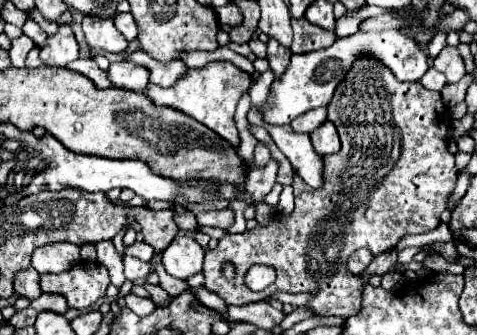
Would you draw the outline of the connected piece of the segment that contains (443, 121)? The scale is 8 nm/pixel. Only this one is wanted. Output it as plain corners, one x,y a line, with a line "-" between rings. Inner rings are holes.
361,59
357,65
353,65
353,69
345,75
345,79
341,81
341,85
337,87
337,93
333,95
333,101
329,103
329,121
337,127
339,131
339,137
341,137
341,151
335,153
335,155
325,155
323,157
323,185
321,189
313,189
309,187
299,175
293,177
293,187
295,187
295,209
289,213
289,215
283,215
283,213
277,213
269,225
257,225
255,229
251,231
245,231
245,233
239,233
239,235
227,235
219,241
219,245
215,249
209,249
205,251
205,267
203,267
203,275
205,275
205,283
203,287
207,291
213,291
217,293
227,305
247,305
247,303
255,303
255,301
263,301
265,297
277,293
277,291
287,291
287,293
301,293
301,291
309,291
313,293
313,301
309,303
309,307
317,313
317,315
337,315
337,317
349,318
353,313
357,313
361,309
361,279
359,277
353,277
347,269
345,269
345,263
347,263
347,257
355,251
355,249
361,249
361,247
367,247
373,255
377,255
384,251
389,251
397,245
399,237
403,235
409,235
409,233
427,233
427,231
433,231
439,223
441,223
441,213
447,209
447,197
453,193
455,189
455,183
457,183
457,169
455,169
455,159
453,155
447,151
447,137
449,137
449,125
451,125
451,117
449,117
449,107
443,103
441,99
441,93
433,93
429,89
425,89
423,85
419,85
419,81
415,83
401,83
397,81
389,69
377,65
375,61
369,61
369,59
-
225,261
233,261
233,265
237,267
237,277
233,281
225,281
221,277
221,265
-
255,263
265,263
265,265
271,265
277,269
277,279
273,285
269,285
269,289
265,291
251,291
247,289
243,277
247,273
247,269

